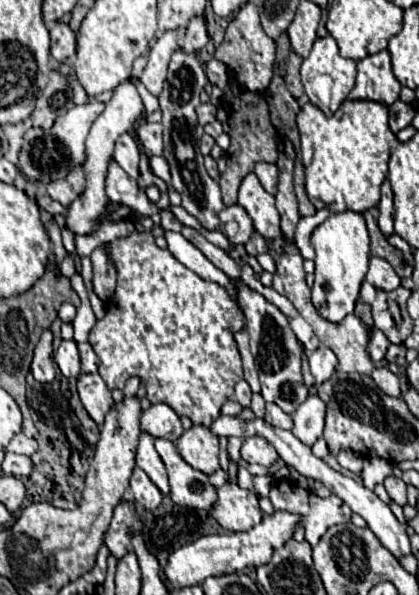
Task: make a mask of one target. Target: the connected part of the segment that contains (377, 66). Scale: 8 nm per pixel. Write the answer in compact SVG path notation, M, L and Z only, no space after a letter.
M378 51L358 61L358 77L348 99L370 99L392 105L400 95L400 83L392 73L390 53Z

